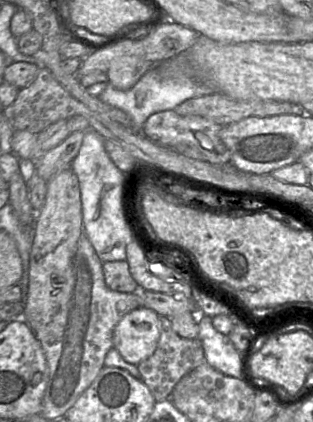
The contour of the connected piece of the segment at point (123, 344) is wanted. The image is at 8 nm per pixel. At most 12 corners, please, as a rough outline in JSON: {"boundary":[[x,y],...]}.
{"boundary":[[147,307],[115,326],[113,347],[131,364],[150,357],[160,315]]}

